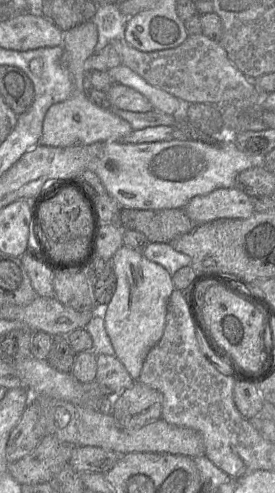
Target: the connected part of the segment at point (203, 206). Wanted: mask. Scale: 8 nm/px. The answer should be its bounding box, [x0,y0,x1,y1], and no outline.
[183,187,255,226]

